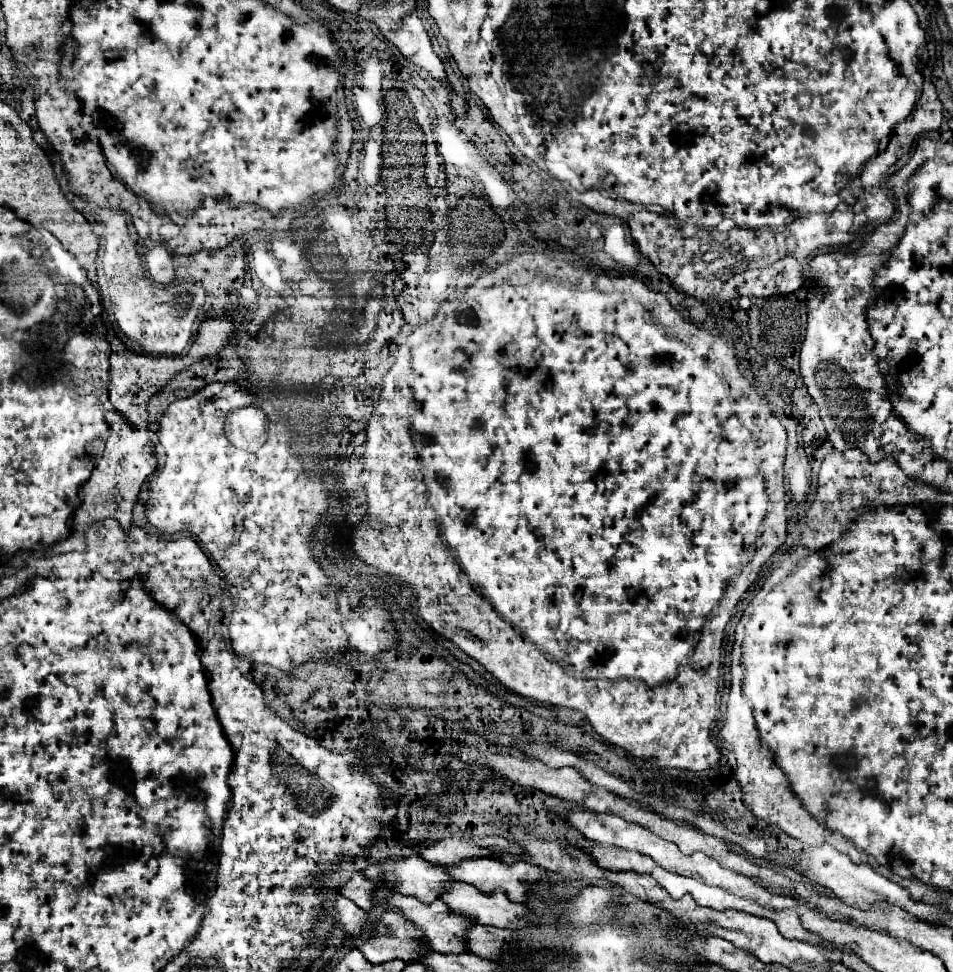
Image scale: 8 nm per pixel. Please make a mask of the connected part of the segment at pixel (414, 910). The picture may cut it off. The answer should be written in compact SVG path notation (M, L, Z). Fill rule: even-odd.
M389 894L385 900L383 900L391 910L395 912L401 912L413 926L417 926L417 930L423 932L421 936L421 944L427 946L429 950L433 952L441 952L441 954L457 954L457 952L465 952L465 930L469 928L469 924L473 920L461 916L461 914L453 914L451 910L447 910L447 906L441 902L441 900L435 900L431 904L425 904L413 896L405 896L405 894Z

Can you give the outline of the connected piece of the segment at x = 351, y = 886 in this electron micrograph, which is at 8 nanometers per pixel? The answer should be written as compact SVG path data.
M371 864L363 872L355 872L345 886L339 886L337 892L349 900L353 900L359 908L371 910L371 892L379 886L379 880L383 876L383 868Z

